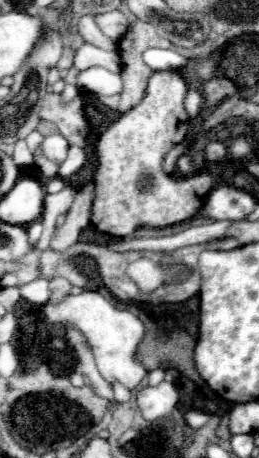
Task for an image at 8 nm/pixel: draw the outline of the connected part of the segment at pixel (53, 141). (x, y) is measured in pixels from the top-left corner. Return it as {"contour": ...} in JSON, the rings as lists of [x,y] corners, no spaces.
{"contour":[[[60,133],[48,135],[48,137],[44,139],[44,143],[42,143],[42,153],[44,153],[50,161],[54,161],[56,165],[60,165],[60,163],[66,159],[66,155],[68,155],[68,141],[66,141]]]}

